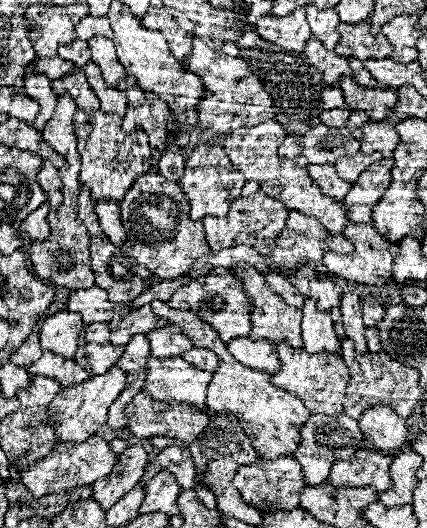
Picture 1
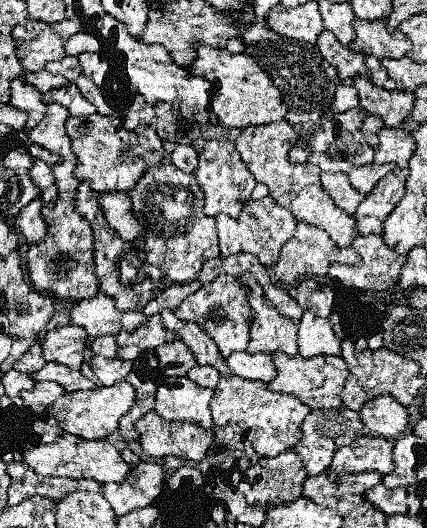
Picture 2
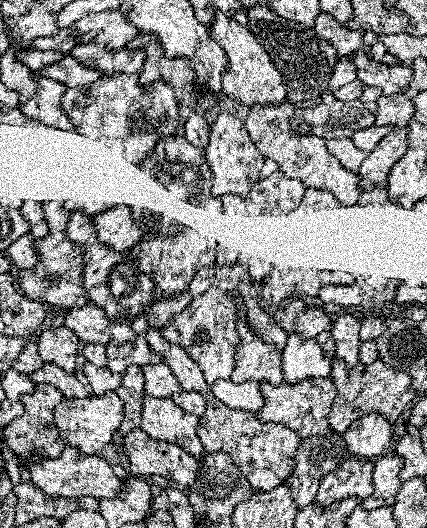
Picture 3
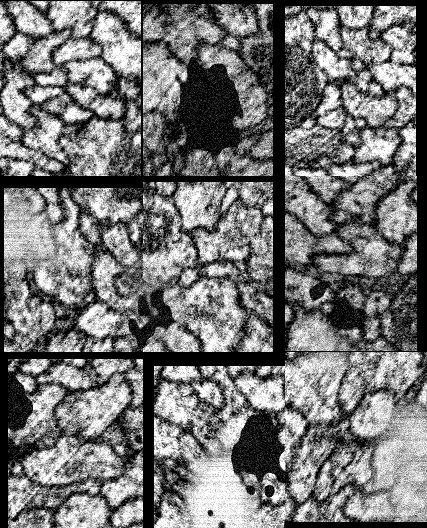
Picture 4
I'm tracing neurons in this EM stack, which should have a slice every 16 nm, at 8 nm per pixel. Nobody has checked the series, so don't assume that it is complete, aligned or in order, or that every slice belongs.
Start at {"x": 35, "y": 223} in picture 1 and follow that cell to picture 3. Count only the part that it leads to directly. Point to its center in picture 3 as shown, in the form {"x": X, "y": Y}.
{"x": 20, "y": 252}

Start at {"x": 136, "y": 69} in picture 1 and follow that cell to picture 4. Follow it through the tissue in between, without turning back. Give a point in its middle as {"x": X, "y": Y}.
{"x": 154, "y": 80}

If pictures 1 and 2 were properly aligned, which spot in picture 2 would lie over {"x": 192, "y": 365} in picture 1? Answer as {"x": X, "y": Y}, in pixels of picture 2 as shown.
{"x": 196, "y": 384}

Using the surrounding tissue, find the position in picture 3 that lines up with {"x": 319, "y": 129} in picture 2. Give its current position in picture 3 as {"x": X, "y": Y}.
{"x": 321, "y": 103}

